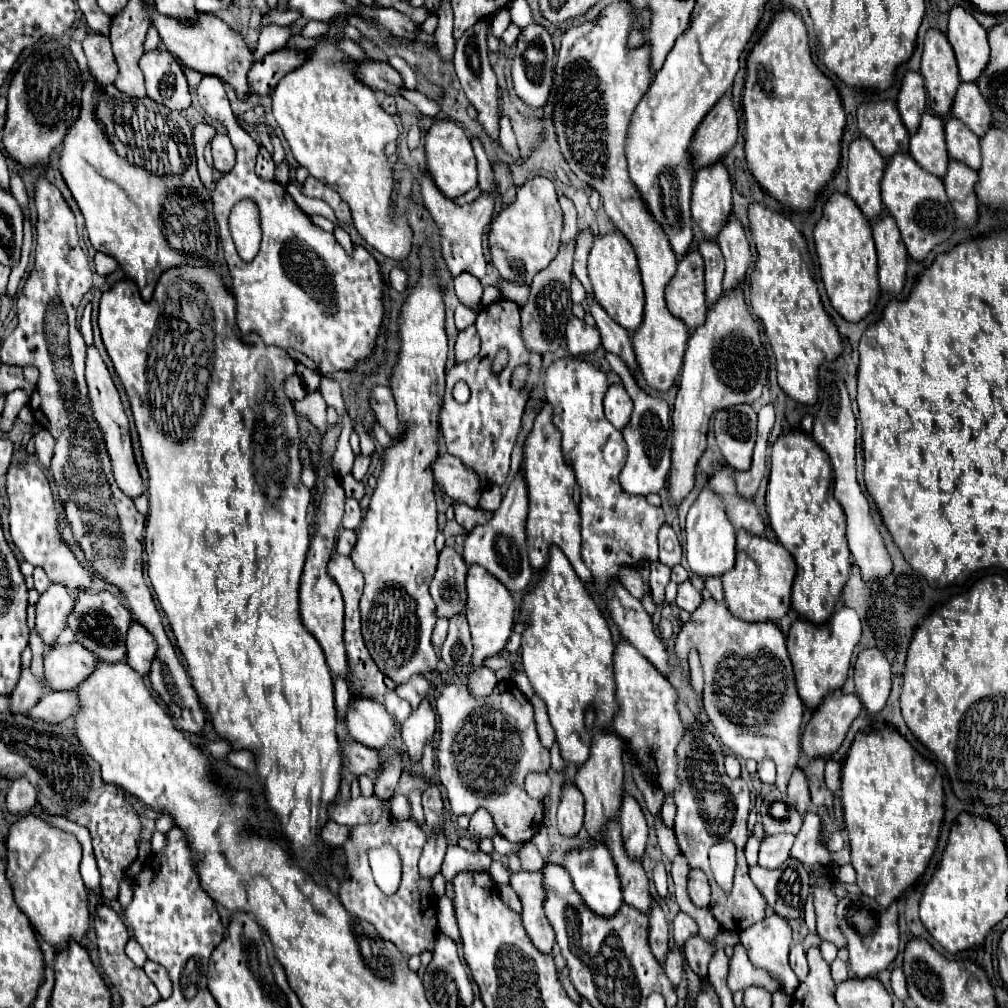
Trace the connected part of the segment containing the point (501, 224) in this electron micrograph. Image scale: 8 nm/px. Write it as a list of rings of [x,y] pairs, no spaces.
[[[534,176],[518,186],[512,204],[504,206],[498,216],[492,218],[488,230],[488,248],[494,268],[502,278],[516,284],[530,284],[534,274],[544,270],[558,254],[562,234],[562,210],[558,208],[558,196],[554,182],[544,176]]]

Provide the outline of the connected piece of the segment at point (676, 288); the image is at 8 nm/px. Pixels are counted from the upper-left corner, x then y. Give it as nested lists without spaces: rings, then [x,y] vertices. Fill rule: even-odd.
[[[690,250],[680,258],[678,270],[666,290],[666,304],[690,330],[704,324],[708,308],[704,302],[704,262],[698,250]]]

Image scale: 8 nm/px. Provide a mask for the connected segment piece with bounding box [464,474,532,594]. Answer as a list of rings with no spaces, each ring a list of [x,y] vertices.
[[[520,474],[514,476],[506,496],[502,498],[500,508],[494,512],[492,520],[484,526],[476,526],[466,542],[464,542],[464,560],[468,564],[478,564],[494,578],[498,578],[512,594],[522,594],[530,580],[532,580],[532,566],[526,552],[526,534],[524,534],[524,520],[528,512],[528,496],[526,484]]]

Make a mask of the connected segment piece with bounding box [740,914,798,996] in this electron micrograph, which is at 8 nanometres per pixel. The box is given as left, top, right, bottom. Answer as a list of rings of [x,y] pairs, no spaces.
[[[772,914],[752,928],[742,930],[740,942],[744,944],[750,962],[756,968],[770,972],[792,996],[798,986],[798,978],[788,964],[788,950],[792,944],[790,924],[778,914]]]

